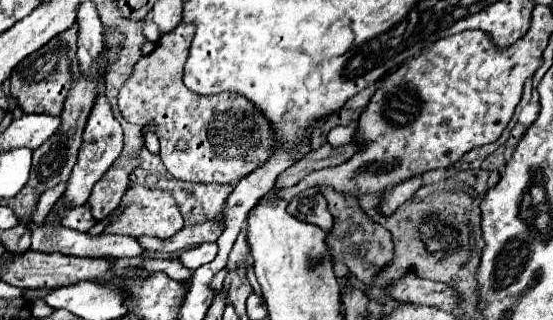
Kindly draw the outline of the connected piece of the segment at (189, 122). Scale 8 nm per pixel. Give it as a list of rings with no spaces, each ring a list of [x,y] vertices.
[[[180,23],[162,35],[156,49],[140,57],[132,75],[120,87],[118,109],[136,125],[152,125],[160,141],[160,159],[166,171],[180,181],[234,183],[268,161],[274,151],[274,129],[262,111],[242,95],[224,91],[212,97],[190,93],[182,85],[182,69],[194,37],[194,23]]]

